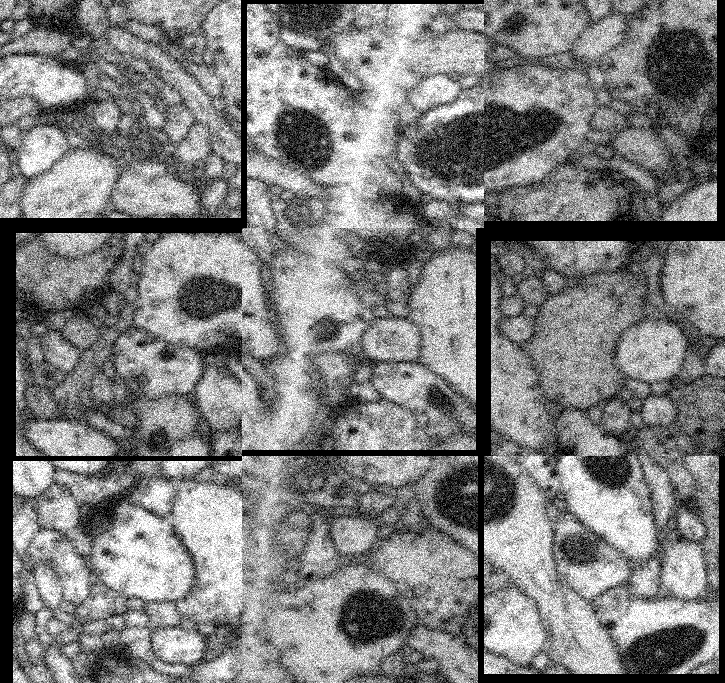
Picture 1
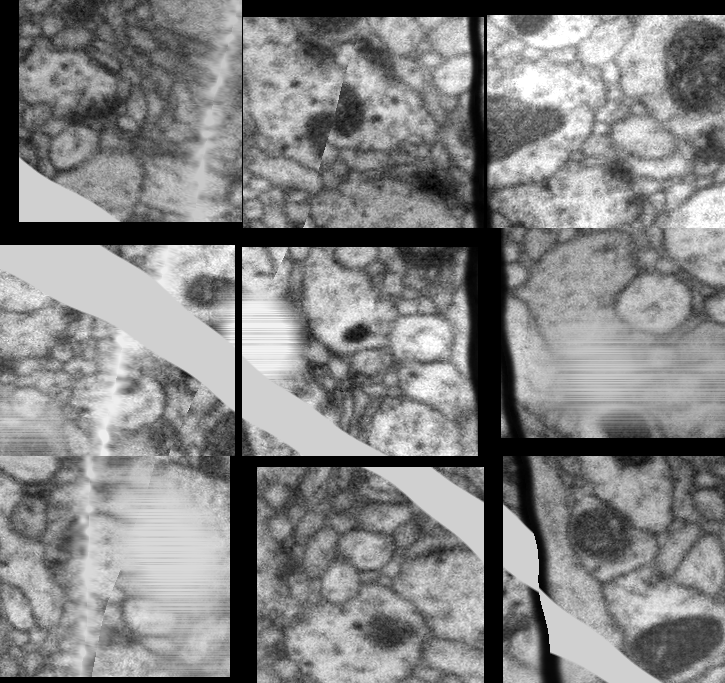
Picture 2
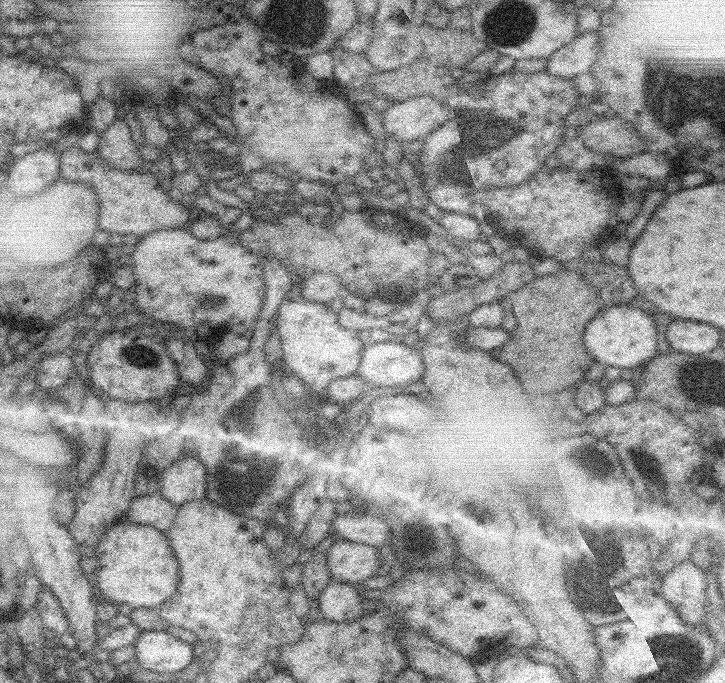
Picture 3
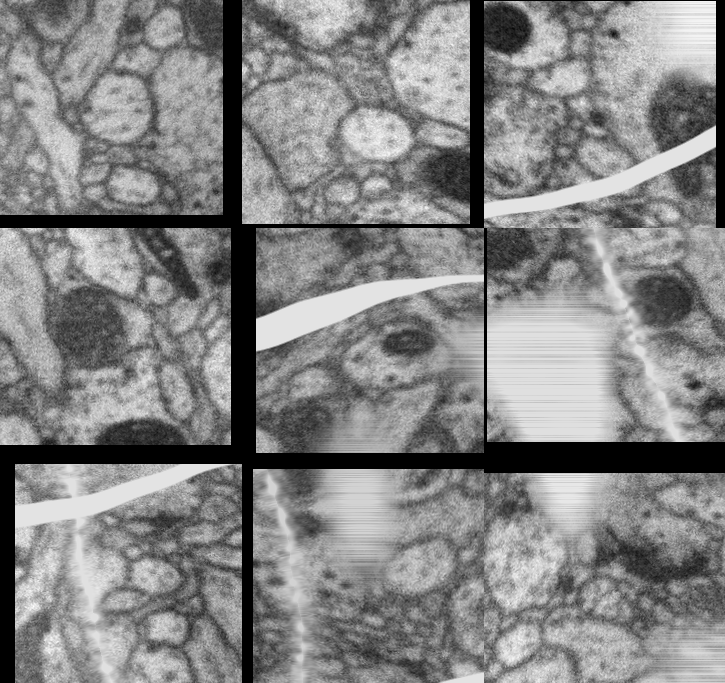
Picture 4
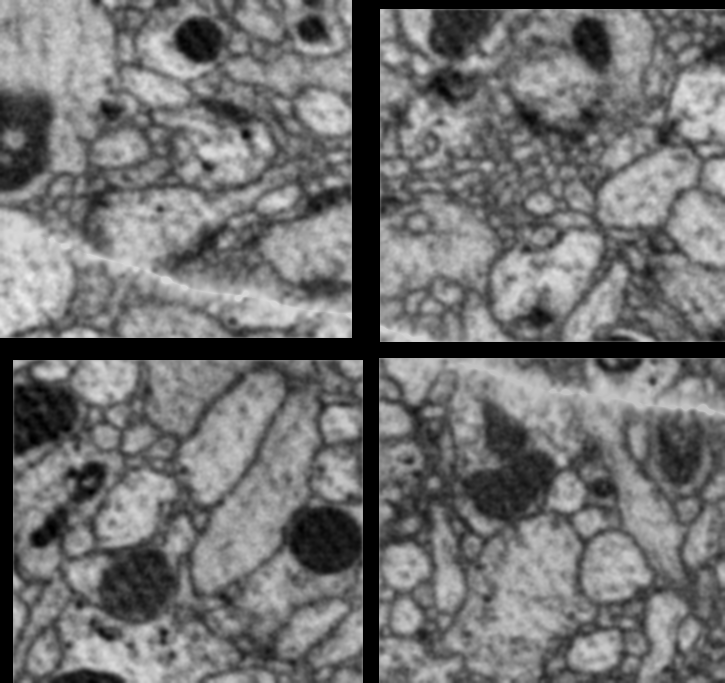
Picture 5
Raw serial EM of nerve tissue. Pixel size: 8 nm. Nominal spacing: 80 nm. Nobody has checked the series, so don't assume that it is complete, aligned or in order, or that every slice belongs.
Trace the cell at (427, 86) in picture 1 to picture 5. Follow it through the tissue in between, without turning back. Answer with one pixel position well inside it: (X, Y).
(329, 114)

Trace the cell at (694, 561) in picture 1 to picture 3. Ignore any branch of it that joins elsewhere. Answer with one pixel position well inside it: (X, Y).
(685, 587)

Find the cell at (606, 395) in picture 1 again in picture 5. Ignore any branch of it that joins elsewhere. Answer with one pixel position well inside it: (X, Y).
(187, 367)

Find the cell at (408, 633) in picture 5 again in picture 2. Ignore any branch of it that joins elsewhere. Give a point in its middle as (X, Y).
(341, 583)

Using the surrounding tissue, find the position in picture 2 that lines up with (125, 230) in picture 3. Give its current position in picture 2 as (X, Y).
(161, 209)

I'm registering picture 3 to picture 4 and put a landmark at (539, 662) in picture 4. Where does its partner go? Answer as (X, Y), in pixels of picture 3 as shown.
(50, 199)

